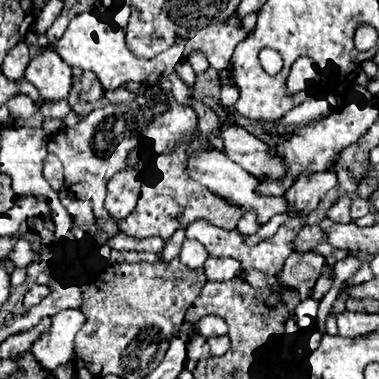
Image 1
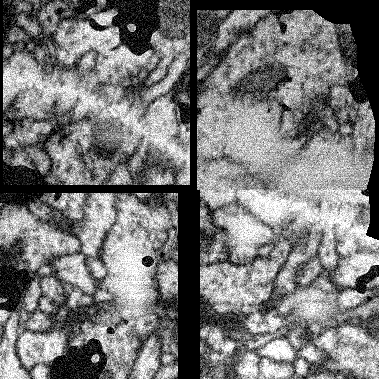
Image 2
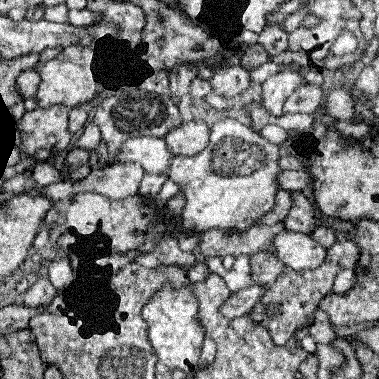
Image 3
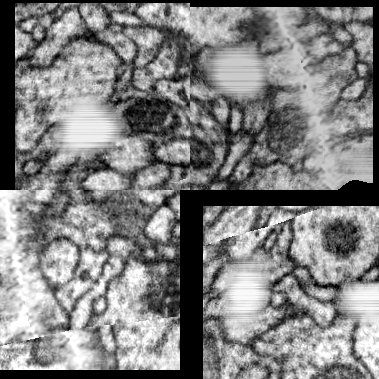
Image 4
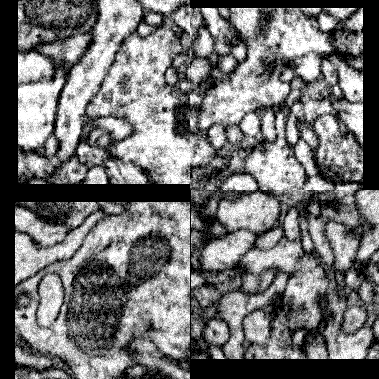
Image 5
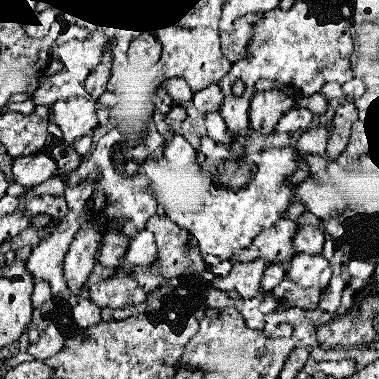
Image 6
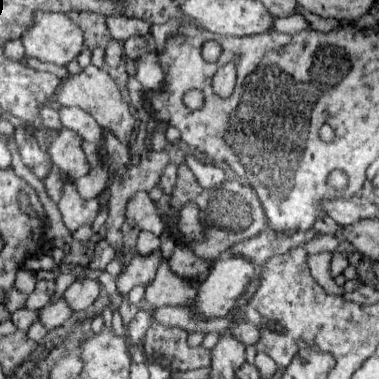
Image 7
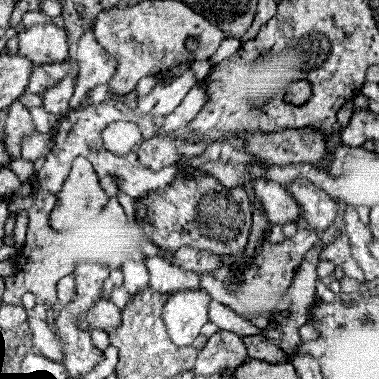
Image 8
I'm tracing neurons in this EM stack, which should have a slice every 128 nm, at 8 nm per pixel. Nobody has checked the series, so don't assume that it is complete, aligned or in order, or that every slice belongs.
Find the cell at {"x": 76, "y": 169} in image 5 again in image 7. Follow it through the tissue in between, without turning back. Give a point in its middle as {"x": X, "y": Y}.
{"x": 248, "y": 373}

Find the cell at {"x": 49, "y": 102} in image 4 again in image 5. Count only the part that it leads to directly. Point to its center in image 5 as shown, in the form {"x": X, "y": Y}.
{"x": 259, "y": 212}

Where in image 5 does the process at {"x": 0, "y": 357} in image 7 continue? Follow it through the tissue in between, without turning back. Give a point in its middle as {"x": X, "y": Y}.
{"x": 194, "y": 150}

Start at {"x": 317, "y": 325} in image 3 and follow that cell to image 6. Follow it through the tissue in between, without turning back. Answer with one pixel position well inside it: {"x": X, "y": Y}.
{"x": 341, "y": 370}

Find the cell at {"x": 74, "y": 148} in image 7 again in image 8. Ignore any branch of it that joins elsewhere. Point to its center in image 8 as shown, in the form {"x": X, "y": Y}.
{"x": 38, "y": 144}

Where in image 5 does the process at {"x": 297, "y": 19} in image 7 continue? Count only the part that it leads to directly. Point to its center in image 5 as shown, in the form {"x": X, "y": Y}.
{"x": 378, "y": 210}

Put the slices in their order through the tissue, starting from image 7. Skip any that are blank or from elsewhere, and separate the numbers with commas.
7, 5, 8, 2, 1, 6, 3, 4

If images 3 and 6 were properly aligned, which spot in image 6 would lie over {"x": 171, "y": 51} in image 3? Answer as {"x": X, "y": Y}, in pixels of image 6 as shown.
{"x": 157, "y": 66}

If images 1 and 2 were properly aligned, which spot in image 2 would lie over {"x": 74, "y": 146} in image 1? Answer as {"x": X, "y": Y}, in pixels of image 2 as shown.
{"x": 66, "y": 149}

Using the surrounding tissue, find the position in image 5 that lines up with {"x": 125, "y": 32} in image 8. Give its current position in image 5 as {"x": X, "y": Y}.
{"x": 323, "y": 197}

